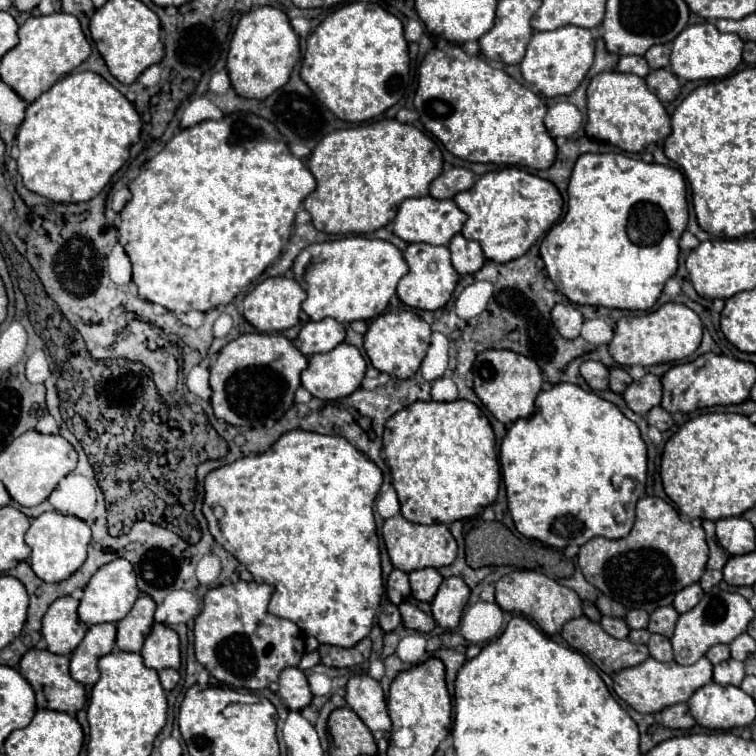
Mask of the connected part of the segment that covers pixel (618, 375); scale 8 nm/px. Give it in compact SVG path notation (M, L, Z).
M622 367L610 369L610 389L614 393L622 393L630 383L632 383L632 377L628 375L626 369L622 369Z

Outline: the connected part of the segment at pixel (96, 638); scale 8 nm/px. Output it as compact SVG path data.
M114 623L92 625L82 643L70 655L70 675L82 685L94 685L100 677L96 663L102 655L114 649L114 643L116 643Z

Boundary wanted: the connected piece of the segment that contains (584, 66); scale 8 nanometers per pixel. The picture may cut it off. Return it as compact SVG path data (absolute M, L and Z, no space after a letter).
M566 25L554 31L538 31L532 35L526 55L520 63L520 73L522 77L536 85L538 91L546 97L560 97L572 93L582 79L586 77L588 69L592 67L594 61L594 39L588 29L576 27L576 25Z

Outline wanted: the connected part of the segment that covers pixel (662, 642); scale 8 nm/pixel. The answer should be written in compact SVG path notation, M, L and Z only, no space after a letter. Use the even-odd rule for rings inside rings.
M652 635L648 641L648 649L650 649L650 657L654 657L656 661L672 661L672 645L670 639L664 635Z

